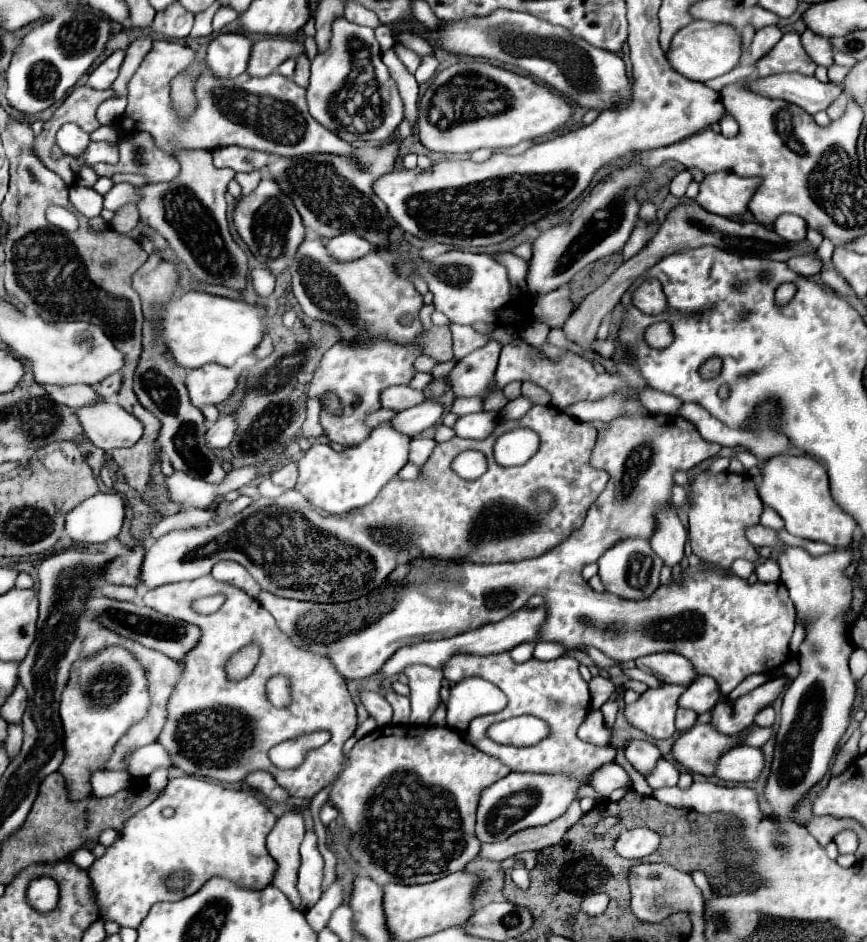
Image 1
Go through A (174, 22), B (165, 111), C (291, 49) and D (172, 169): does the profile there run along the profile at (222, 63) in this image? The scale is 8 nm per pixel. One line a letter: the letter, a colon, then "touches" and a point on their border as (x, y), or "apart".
A: apart
B: touches (221, 77)
C: touches (250, 56)
D: apart

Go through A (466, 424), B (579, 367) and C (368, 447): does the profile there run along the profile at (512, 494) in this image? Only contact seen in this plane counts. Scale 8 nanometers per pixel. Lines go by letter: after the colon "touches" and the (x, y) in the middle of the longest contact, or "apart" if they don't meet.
A: touches (480, 439)
B: touches (557, 407)
C: touches (352, 509)

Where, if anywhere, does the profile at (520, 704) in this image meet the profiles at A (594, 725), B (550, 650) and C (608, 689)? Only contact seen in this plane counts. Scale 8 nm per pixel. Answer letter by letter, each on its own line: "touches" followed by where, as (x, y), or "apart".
A: touches (586, 741)
B: touches (548, 660)
C: touches (590, 694)

